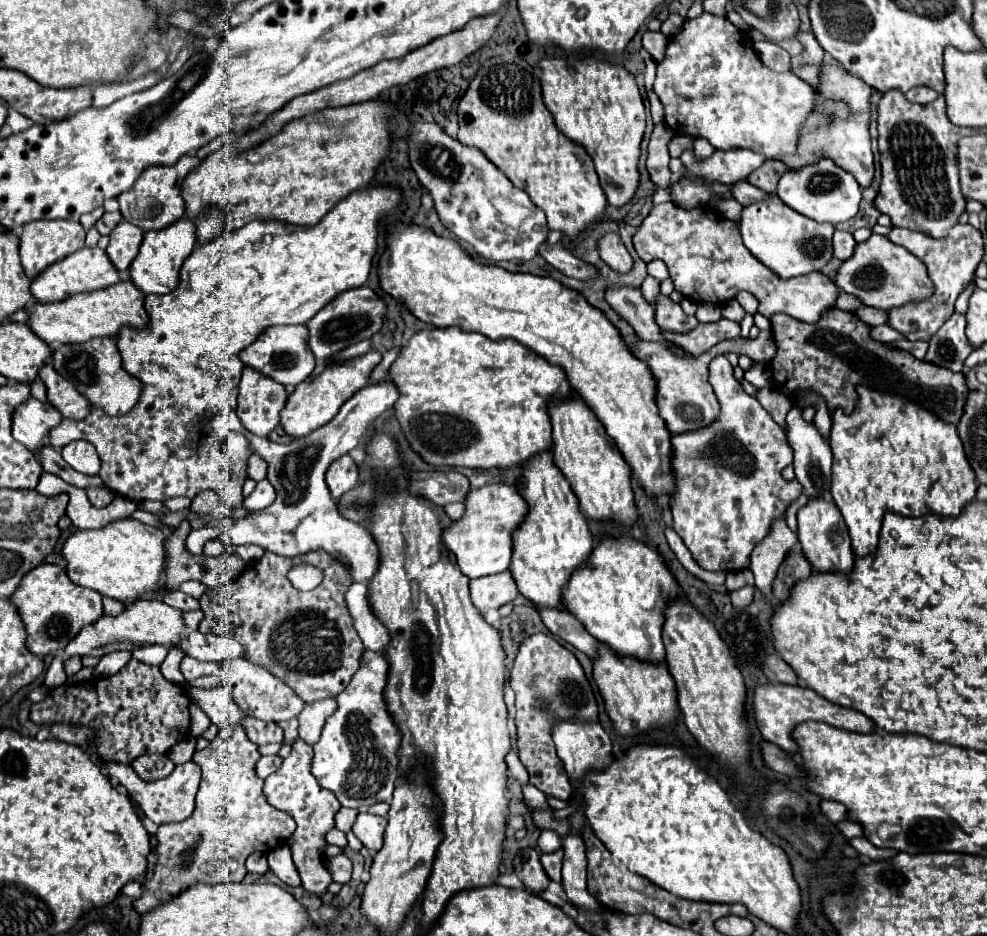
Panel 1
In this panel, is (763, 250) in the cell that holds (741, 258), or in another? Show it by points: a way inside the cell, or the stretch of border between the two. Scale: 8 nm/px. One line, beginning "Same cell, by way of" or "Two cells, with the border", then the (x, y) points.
Two cells, with the border (737, 221), (744, 246), (765, 267), (768, 267), (769, 271), (775, 272), (781, 279), (792, 279), (796, 276), (820, 271)

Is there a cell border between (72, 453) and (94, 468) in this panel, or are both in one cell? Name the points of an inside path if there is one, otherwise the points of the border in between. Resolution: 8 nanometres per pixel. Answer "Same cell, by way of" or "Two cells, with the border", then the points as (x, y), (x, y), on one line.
Same cell, by way of (71, 456)

